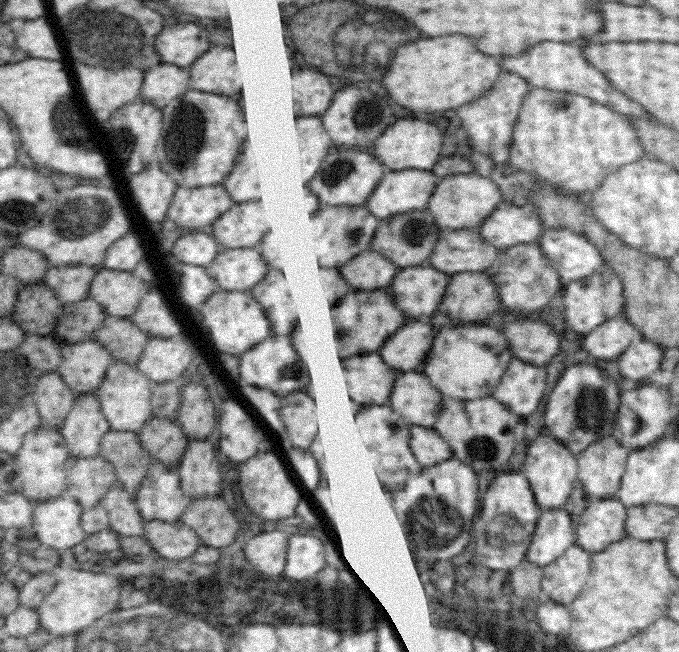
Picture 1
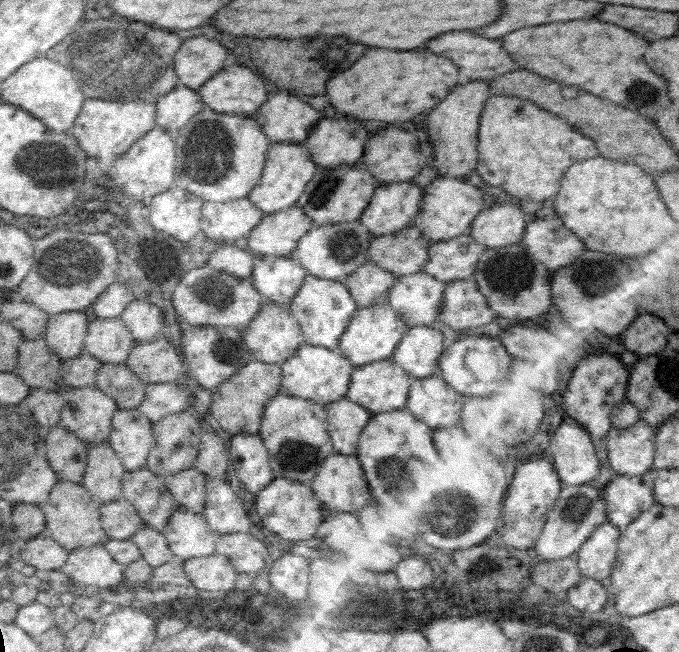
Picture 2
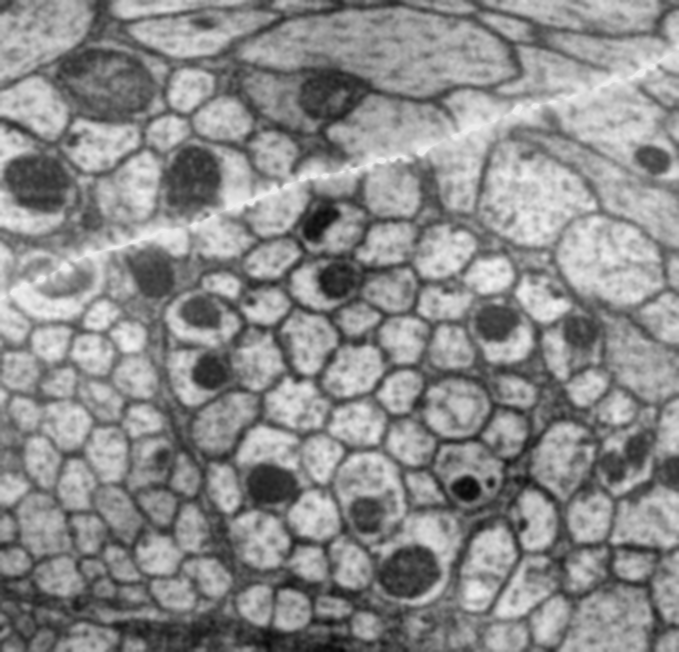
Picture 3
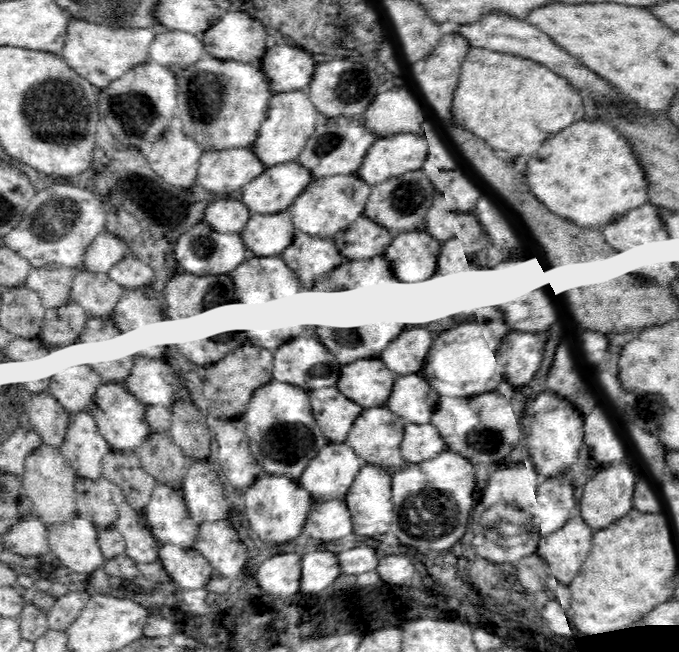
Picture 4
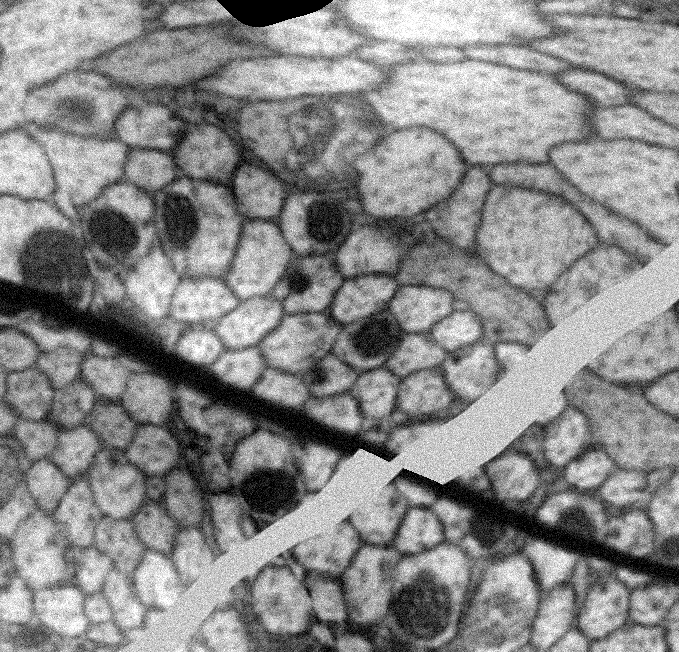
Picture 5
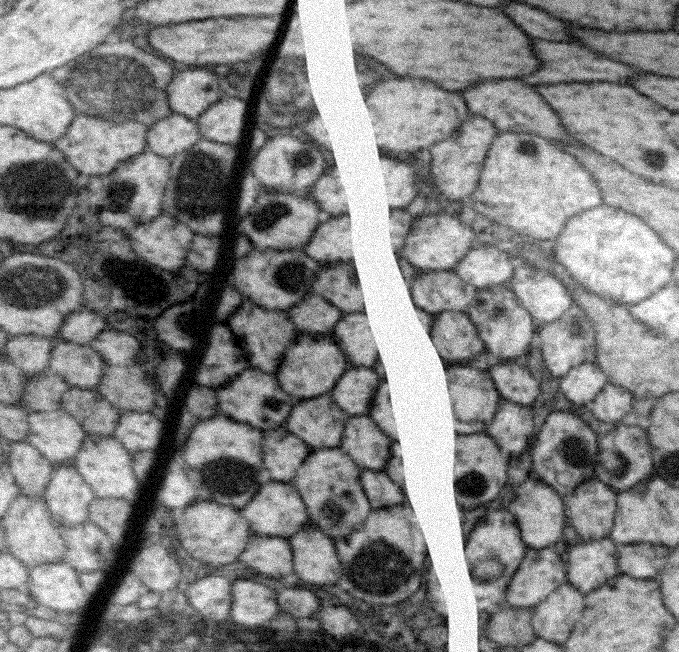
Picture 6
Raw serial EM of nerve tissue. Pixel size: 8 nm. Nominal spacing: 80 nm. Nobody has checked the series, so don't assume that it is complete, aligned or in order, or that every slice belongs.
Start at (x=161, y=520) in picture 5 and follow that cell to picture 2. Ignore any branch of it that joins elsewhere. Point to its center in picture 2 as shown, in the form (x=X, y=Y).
(x=189, y=486)

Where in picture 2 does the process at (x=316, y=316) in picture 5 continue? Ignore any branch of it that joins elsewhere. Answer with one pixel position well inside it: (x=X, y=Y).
(x=329, y=251)

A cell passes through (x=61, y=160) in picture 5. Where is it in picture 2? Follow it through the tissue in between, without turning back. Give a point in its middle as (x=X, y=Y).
(x=106, y=130)

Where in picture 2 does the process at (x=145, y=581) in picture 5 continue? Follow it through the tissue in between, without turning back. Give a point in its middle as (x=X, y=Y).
(x=188, y=534)

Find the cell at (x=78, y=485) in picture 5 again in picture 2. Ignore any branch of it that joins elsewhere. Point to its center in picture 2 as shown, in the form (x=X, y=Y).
(x=104, y=469)

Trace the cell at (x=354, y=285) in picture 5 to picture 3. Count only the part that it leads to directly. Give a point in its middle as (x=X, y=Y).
(x=388, y=242)

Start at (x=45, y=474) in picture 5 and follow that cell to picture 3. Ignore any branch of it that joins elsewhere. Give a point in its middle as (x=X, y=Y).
(x=42, y=460)

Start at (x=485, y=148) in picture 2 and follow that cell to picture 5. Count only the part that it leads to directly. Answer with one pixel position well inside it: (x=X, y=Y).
(x=535, y=237)

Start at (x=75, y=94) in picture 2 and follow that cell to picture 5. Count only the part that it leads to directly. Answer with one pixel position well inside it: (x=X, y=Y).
(x=17, y=164)

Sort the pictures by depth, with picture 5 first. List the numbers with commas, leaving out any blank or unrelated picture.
5, 4, 1, 6, 3, 2

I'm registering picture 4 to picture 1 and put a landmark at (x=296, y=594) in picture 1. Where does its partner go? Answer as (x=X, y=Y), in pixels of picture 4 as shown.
(x=311, y=612)

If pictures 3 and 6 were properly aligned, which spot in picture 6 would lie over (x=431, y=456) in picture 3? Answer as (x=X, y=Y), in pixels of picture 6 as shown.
(x=390, y=460)

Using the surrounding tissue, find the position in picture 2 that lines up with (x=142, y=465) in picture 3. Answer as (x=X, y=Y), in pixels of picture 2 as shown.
(x=166, y=444)

